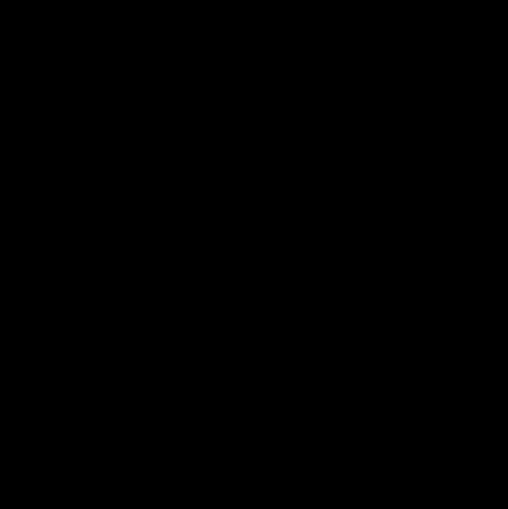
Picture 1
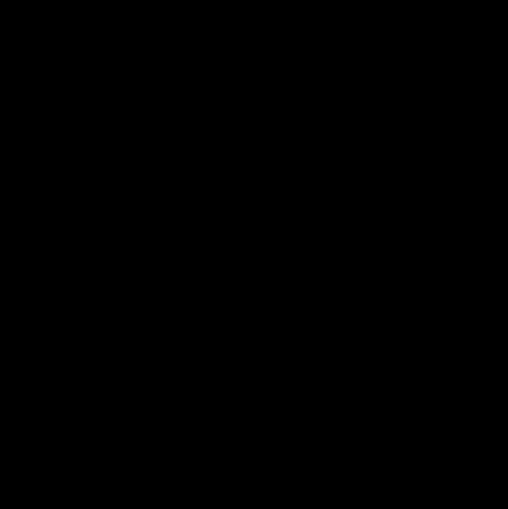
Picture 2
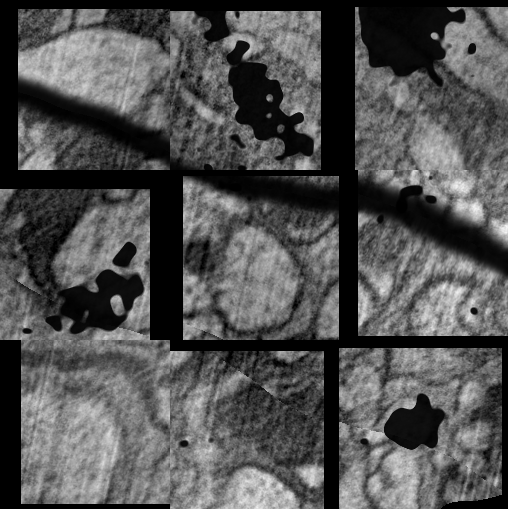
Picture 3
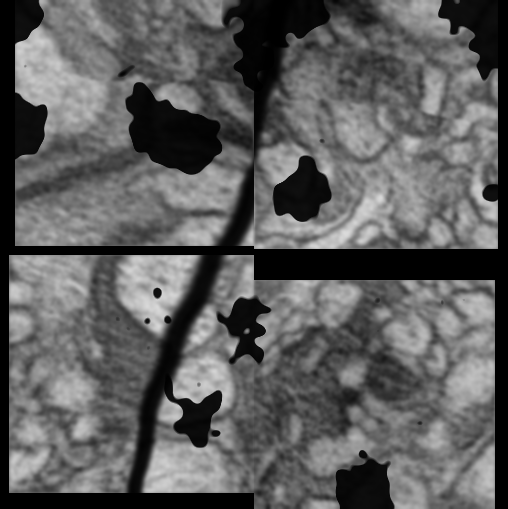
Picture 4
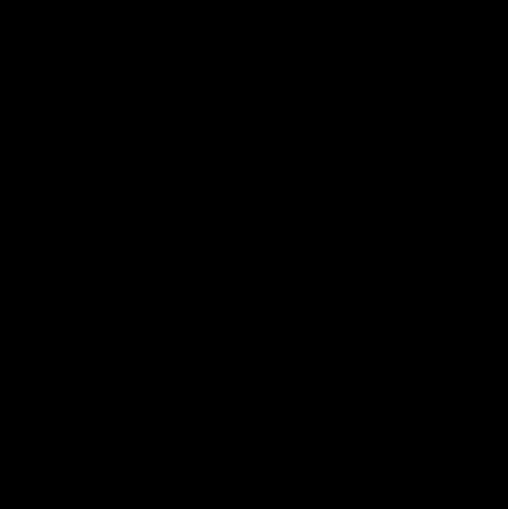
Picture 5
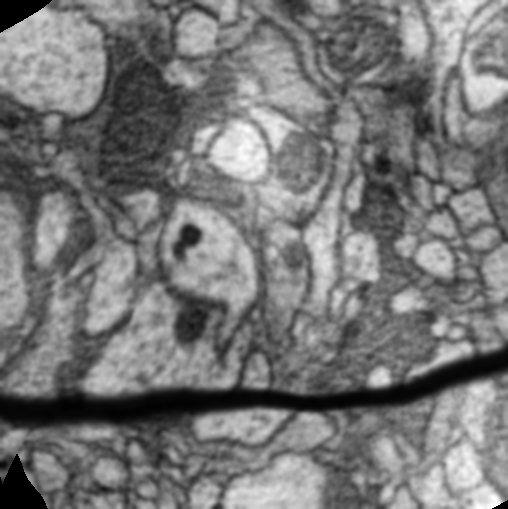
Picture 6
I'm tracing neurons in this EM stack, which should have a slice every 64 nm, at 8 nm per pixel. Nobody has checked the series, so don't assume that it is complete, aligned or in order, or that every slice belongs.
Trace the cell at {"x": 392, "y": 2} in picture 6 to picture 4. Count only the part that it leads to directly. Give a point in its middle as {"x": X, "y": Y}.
{"x": 410, "y": 55}

